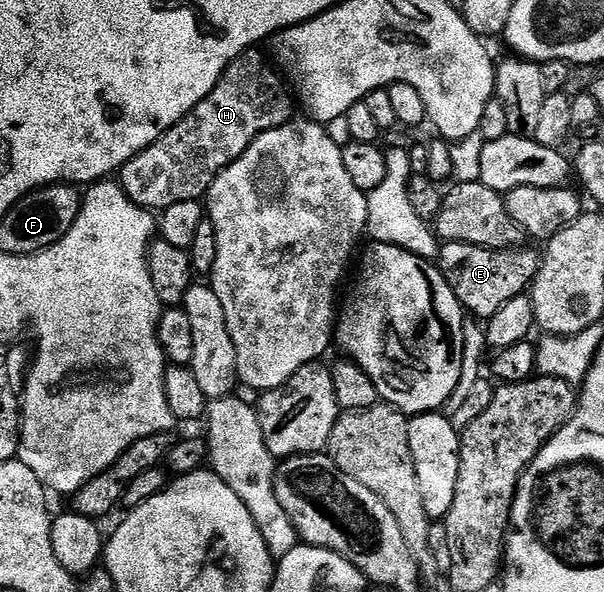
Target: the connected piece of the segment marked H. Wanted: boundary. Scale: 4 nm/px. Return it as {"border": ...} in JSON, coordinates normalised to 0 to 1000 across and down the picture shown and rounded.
{"border":[[[417,83],[387,100],[363,132],[363,142],[293,213],[195,291],[197,314],[228,350],[268,360],[280,346],[293,346],[293,340],[320,340],[341,331],[356,301],[397,269],[425,231],[490,199],[492,174],[470,128],[445,100],[442,108],[432,88]]]}

